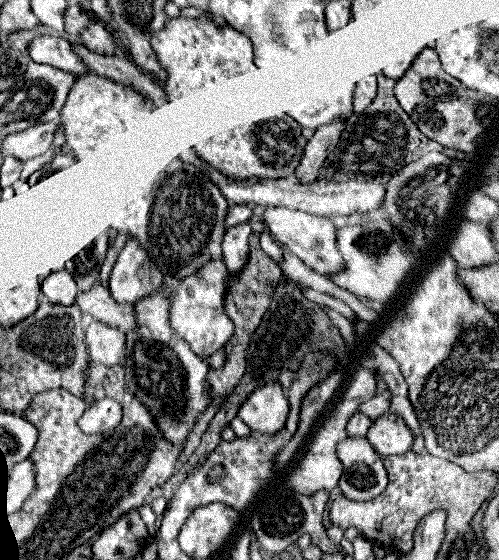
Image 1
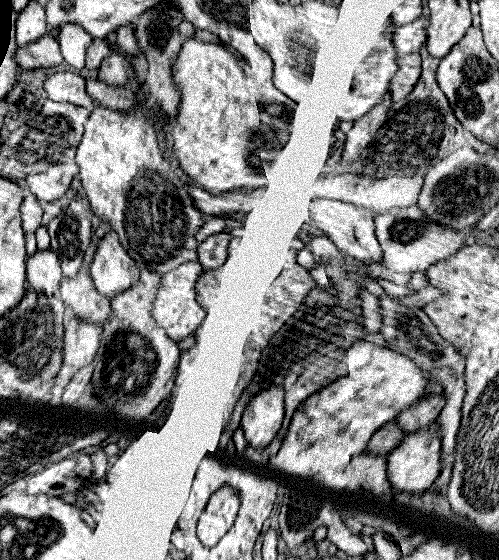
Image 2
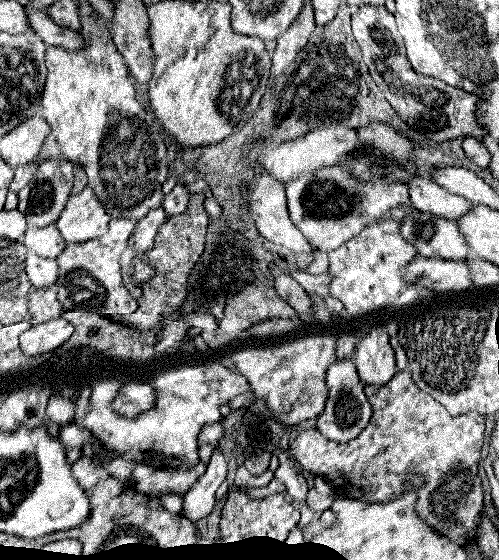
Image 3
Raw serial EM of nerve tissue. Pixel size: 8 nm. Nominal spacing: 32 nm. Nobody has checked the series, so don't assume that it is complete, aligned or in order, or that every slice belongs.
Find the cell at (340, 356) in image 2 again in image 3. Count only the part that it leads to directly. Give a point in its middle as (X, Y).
(266, 303)

